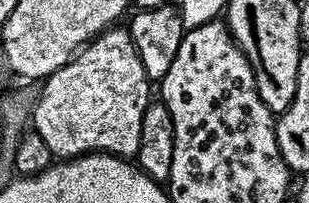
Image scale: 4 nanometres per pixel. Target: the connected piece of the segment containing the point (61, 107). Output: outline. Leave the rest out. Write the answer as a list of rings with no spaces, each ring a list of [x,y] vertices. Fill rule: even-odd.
[[[125,27],[107,28],[95,40],[73,56],[60,70],[41,81],[42,93],[34,107],[33,131],[44,138],[51,157],[73,158],[87,156],[90,152],[110,152],[123,158],[137,157],[140,150],[140,125],[144,110],[152,99],[152,81],[146,76],[140,54]]]

